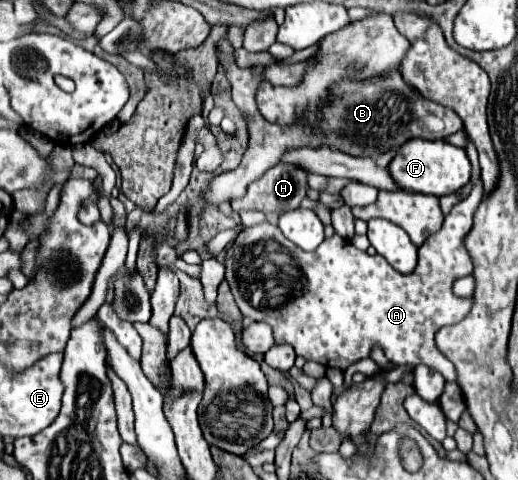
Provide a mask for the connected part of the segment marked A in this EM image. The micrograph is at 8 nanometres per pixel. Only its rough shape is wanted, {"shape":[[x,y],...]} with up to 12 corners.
{"shape":[[472,193],[402,275],[334,235],[276,225],[226,251],[244,317],[346,371],[380,347],[456,381],[434,333],[472,299]]}

